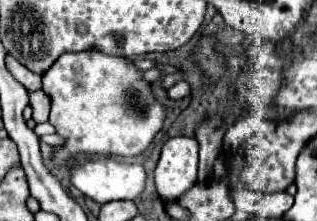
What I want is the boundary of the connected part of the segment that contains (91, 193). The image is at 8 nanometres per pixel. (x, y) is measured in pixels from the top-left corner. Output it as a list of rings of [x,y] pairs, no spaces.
[[[116,159],[84,161],[72,167],[72,185],[98,203],[136,199],[146,187],[146,171]]]

